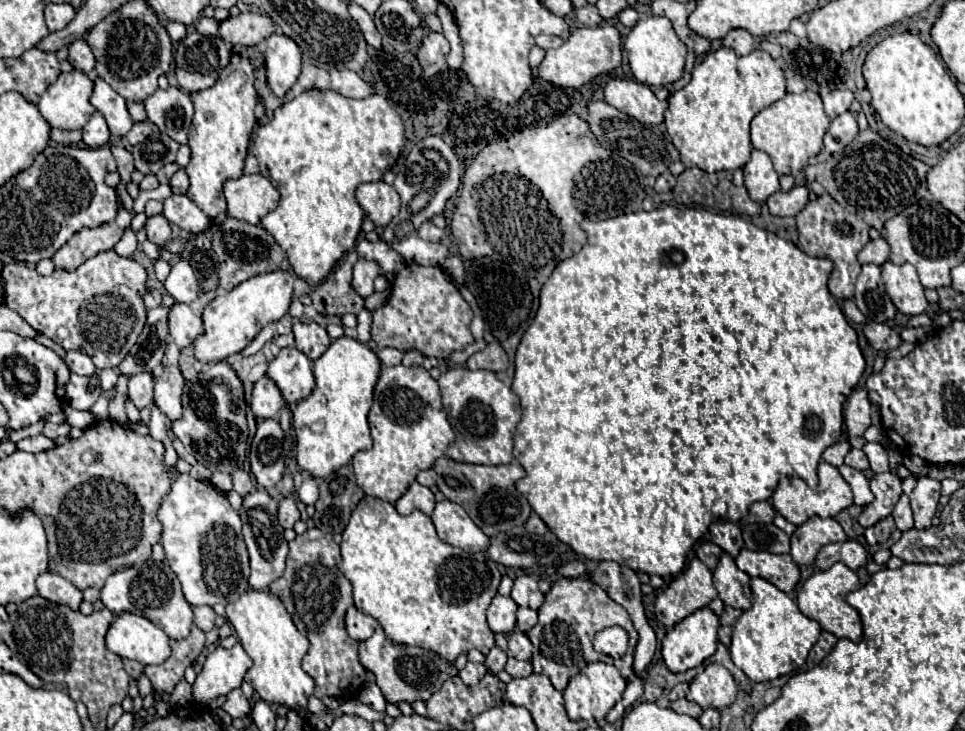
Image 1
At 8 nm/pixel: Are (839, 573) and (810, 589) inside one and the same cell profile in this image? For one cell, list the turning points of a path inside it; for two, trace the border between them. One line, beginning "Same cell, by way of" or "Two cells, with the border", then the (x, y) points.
Same cell, by way of (833, 574)

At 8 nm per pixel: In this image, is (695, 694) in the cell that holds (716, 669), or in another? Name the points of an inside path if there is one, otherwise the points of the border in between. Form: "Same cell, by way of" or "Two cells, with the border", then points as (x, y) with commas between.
Same cell, by way of (710, 686)

